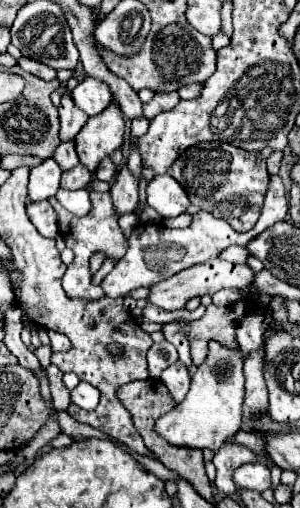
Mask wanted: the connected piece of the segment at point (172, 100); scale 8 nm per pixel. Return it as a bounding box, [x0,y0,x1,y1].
[144,92,180,120]

